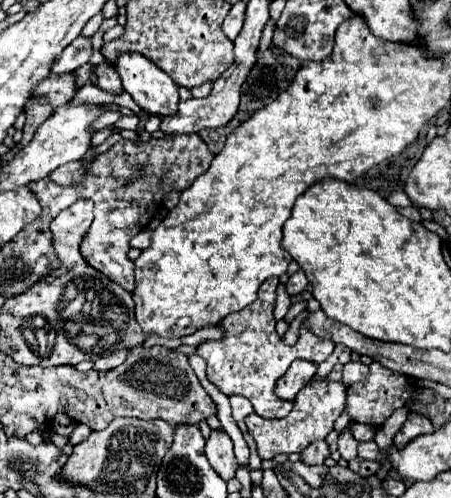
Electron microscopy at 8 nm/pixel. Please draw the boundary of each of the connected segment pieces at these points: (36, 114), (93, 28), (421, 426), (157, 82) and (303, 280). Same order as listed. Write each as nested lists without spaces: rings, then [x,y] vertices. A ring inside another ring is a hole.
[[[29,100],[25,104],[25,112],[27,112],[27,122],[23,128],[23,140],[19,144],[19,148],[23,148],[35,134],[35,130],[39,128],[39,124],[43,124],[43,120],[47,120],[47,116],[51,116],[53,108],[49,104],[39,104],[37,100]]]
[[[99,12],[99,14],[95,15],[93,20],[89,20],[89,24],[81,30],[81,36],[85,36],[85,38],[91,38],[99,28],[101,28],[101,24],[103,23],[103,13]]]
[[[409,414],[407,422],[403,424],[403,428],[395,434],[395,446],[401,450],[405,444],[409,444],[413,438],[421,436],[421,434],[431,434],[435,428],[433,424],[419,414]]]
[[[123,54],[115,62],[115,70],[123,78],[123,88],[139,108],[155,116],[177,114],[179,88],[177,84],[145,56]]]
[[[297,270],[287,282],[287,294],[297,296],[297,294],[301,294],[305,290],[305,286],[307,286],[307,276],[305,276],[303,270]]]

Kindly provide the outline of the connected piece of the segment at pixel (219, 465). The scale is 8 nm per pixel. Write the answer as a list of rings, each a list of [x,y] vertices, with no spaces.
[[[213,430],[207,444],[205,444],[205,456],[209,460],[209,464],[213,466],[213,470],[225,480],[229,482],[231,478],[235,478],[237,472],[237,460],[233,454],[233,442],[227,436],[225,430]]]

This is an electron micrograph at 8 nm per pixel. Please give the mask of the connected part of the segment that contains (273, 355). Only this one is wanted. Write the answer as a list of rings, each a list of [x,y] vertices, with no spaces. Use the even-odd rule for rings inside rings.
[[[277,278],[265,280],[253,304],[249,304],[239,312],[233,312],[231,316],[227,316],[227,320],[223,320],[223,324],[219,324],[225,330],[225,336],[221,340],[203,342],[201,346],[197,346],[197,354],[207,360],[207,378],[227,396],[239,394],[249,398],[255,412],[261,418],[285,418],[291,412],[293,402],[273,396],[273,388],[275,388],[275,382],[289,370],[295,358],[323,362],[329,358],[329,354],[335,348],[331,340],[323,340],[307,332],[305,328],[301,328],[297,344],[293,346],[283,344],[281,336],[275,332],[275,318],[273,318],[277,284],[279,284]]]

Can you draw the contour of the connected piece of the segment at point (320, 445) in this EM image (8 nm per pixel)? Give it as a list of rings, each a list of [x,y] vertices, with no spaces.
[[[317,440],[317,442],[309,444],[309,446],[301,452],[301,460],[307,462],[307,464],[311,464],[311,466],[315,466],[315,464],[323,464],[329,456],[331,456],[331,452],[329,452],[325,440],[321,440],[321,442]]]

